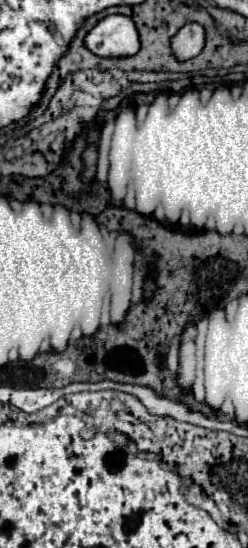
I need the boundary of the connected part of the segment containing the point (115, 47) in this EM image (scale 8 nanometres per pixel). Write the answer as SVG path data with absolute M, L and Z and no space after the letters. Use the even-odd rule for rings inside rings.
M129 16L103 18L85 38L87 48L103 58L135 56L141 48L139 30Z

